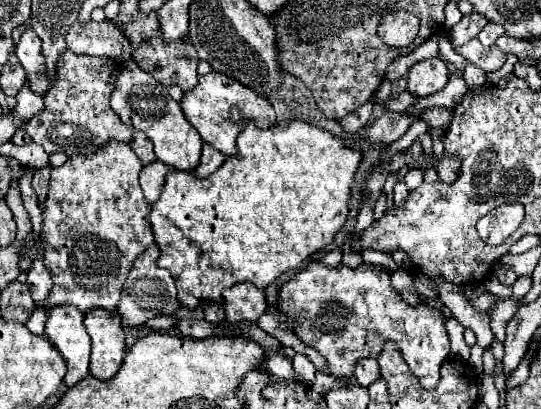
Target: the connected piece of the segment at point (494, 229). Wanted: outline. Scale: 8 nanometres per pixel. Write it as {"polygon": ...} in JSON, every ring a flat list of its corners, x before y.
{"polygon":[[518,202,502,204,490,210,484,218,480,218,476,228,486,244,498,246,520,226,522,220,524,220,524,206,520,206]]}

